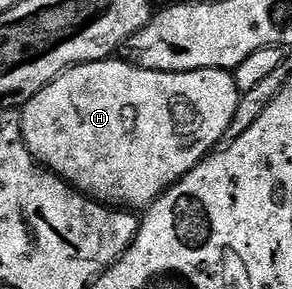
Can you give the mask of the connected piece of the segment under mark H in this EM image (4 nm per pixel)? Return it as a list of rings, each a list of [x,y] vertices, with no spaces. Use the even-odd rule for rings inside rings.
[[[111,57],[102,59],[99,63],[85,63],[79,67],[72,67],[60,77],[53,79],[47,87],[40,89],[40,93],[36,93],[36,97],[32,97],[21,108],[22,132],[24,133],[24,141],[30,152],[34,154],[35,159],[47,171],[53,171],[58,178],[69,183],[75,191],[81,191],[83,195],[93,199],[94,202],[104,203],[107,207],[115,209],[138,209],[134,207],[139,207],[139,209],[145,209],[151,203],[155,203],[171,185],[181,181],[197,163],[201,163],[226,139],[228,125],[232,125],[232,117],[236,117],[239,94],[233,74],[228,71],[217,71],[216,69],[189,71],[188,73],[149,71],[148,69],[134,67],[121,58]]]

